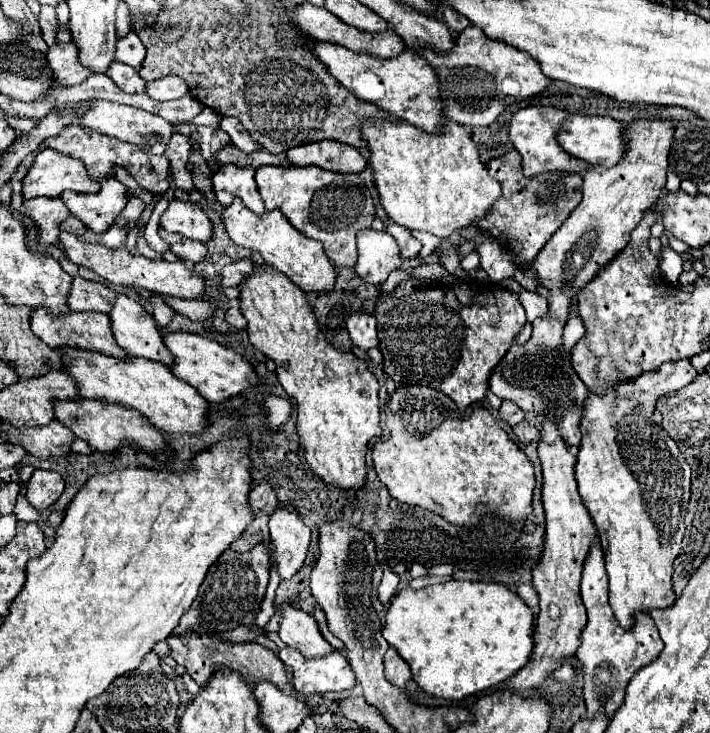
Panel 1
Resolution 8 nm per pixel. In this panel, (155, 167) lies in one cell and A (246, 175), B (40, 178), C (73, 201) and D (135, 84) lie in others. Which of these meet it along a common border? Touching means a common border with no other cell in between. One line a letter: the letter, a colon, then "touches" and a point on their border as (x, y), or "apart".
A: apart
B: touches (75, 158)
C: touches (106, 178)
D: apart

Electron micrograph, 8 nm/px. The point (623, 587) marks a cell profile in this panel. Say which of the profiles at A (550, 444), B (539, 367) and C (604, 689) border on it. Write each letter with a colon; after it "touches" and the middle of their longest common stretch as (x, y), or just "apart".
A: touches (581, 498)
B: touches (581, 417)
C: touches (608, 596)

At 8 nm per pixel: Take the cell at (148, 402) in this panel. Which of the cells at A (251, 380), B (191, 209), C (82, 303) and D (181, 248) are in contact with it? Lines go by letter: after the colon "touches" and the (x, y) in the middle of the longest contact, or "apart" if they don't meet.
A: touches (190, 384)
B: apart
C: apart
D: apart

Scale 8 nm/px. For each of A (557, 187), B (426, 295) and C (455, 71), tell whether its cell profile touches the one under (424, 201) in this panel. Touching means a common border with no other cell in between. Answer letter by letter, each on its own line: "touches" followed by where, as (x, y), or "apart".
A: touches (500, 189)
B: apart
C: touches (459, 123)

